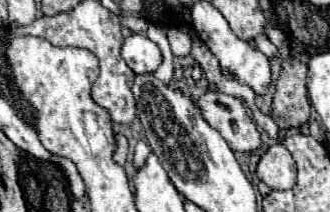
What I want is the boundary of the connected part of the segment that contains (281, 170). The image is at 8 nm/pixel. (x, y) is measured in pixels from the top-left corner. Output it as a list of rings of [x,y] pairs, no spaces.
[[[275,143],[257,163],[257,175],[271,189],[291,189],[297,183],[297,167],[283,143]]]

